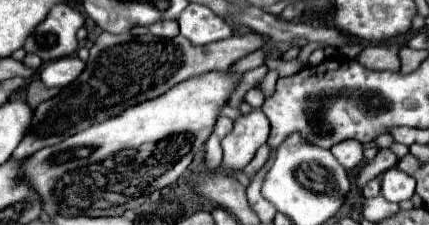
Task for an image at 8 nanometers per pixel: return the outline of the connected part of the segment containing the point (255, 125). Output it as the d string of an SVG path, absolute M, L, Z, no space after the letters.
M254 110L234 122L234 130L222 140L224 170L242 170L268 140L270 124L262 110Z

